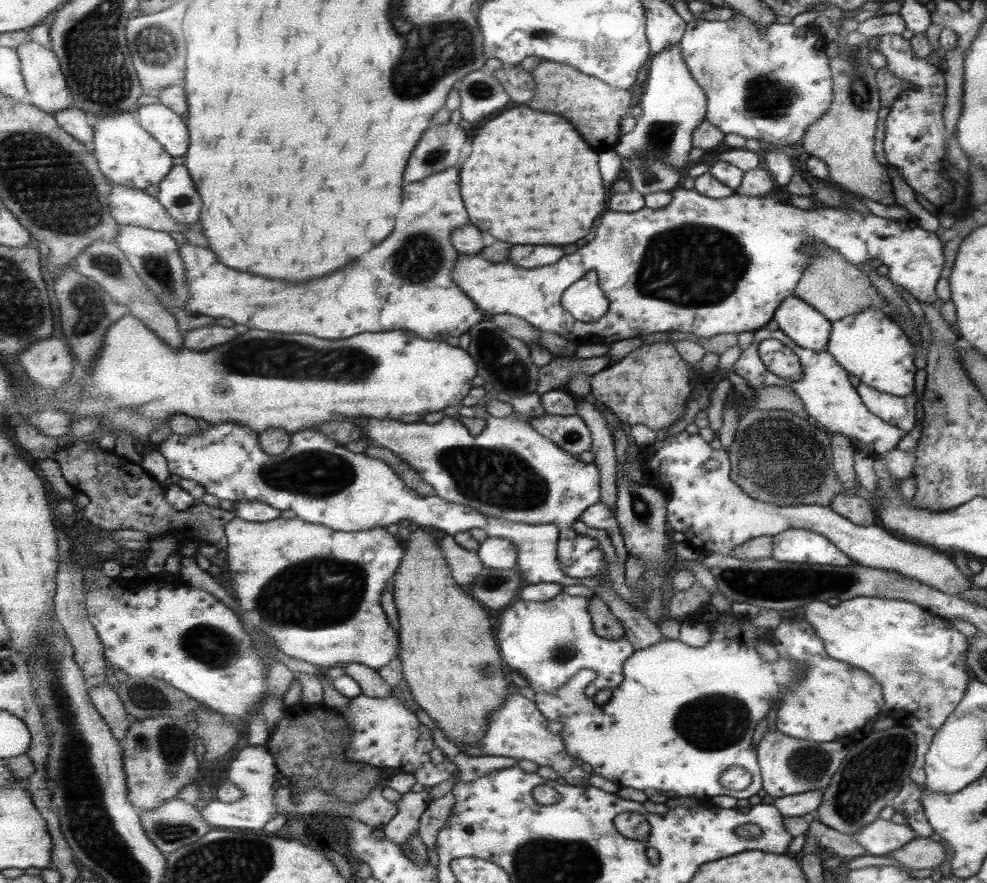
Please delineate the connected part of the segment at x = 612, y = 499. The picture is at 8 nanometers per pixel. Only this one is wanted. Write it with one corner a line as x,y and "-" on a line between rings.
576,397
578,412
586,421
587,427
592,432
594,446
590,450
594,454
595,464
599,467
602,476
602,501
617,512
617,456
615,456
615,441
612,430
607,426
603,414
595,408
593,402
586,398

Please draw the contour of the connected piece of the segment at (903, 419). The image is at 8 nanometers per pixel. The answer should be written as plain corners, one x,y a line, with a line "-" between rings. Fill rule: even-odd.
923,369
916,370
914,392
908,396
897,397
889,393
879,393
861,383
855,388
855,391
871,414
906,434
914,428
915,403
921,399
925,377

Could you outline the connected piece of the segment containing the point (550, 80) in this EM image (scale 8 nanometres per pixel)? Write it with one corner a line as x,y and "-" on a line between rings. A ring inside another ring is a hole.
547,60
539,64
533,75
539,92
527,106
567,116
579,128
579,132
587,136
587,142
597,152
605,152
617,146
621,136
621,120
629,114
631,101
634,100
632,90
613,88
600,78
589,76
578,68

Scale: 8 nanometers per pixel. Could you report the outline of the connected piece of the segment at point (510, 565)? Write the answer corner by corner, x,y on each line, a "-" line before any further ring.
487,537
480,543
478,555
487,569
510,571
517,569
519,547
505,537

